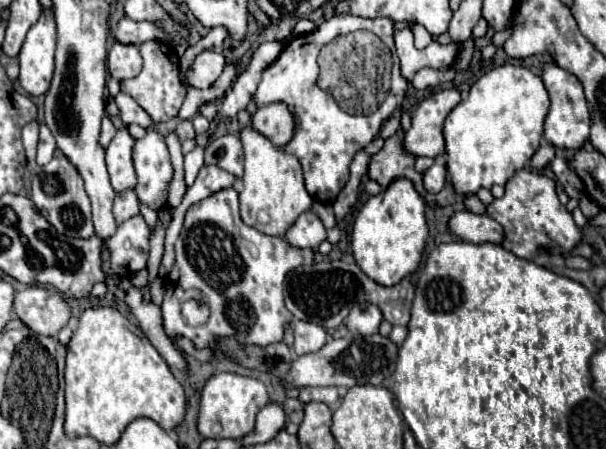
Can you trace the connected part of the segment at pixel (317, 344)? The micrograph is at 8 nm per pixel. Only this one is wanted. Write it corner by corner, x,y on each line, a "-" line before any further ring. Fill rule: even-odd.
298,320
294,324
294,338
296,338
294,340
294,352
298,356
318,352
318,348
322,348
322,344
326,344
324,328
318,324
304,322
304,320

